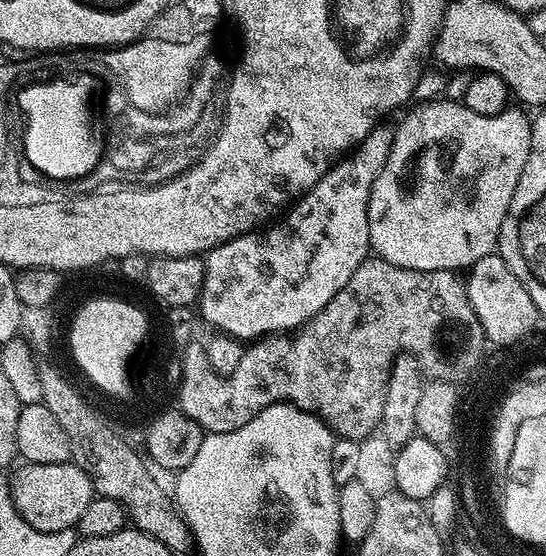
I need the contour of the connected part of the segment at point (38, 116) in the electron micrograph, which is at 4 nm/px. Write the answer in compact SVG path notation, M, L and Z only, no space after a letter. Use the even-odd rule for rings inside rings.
M89 77L84 83L53 84L52 86L36 87L23 94L23 107L26 107L27 125L25 155L30 155L32 162L47 168L47 174L83 174L89 172L95 162L96 150L92 143L91 133L87 127L87 105L89 92L95 83L94 77Z

